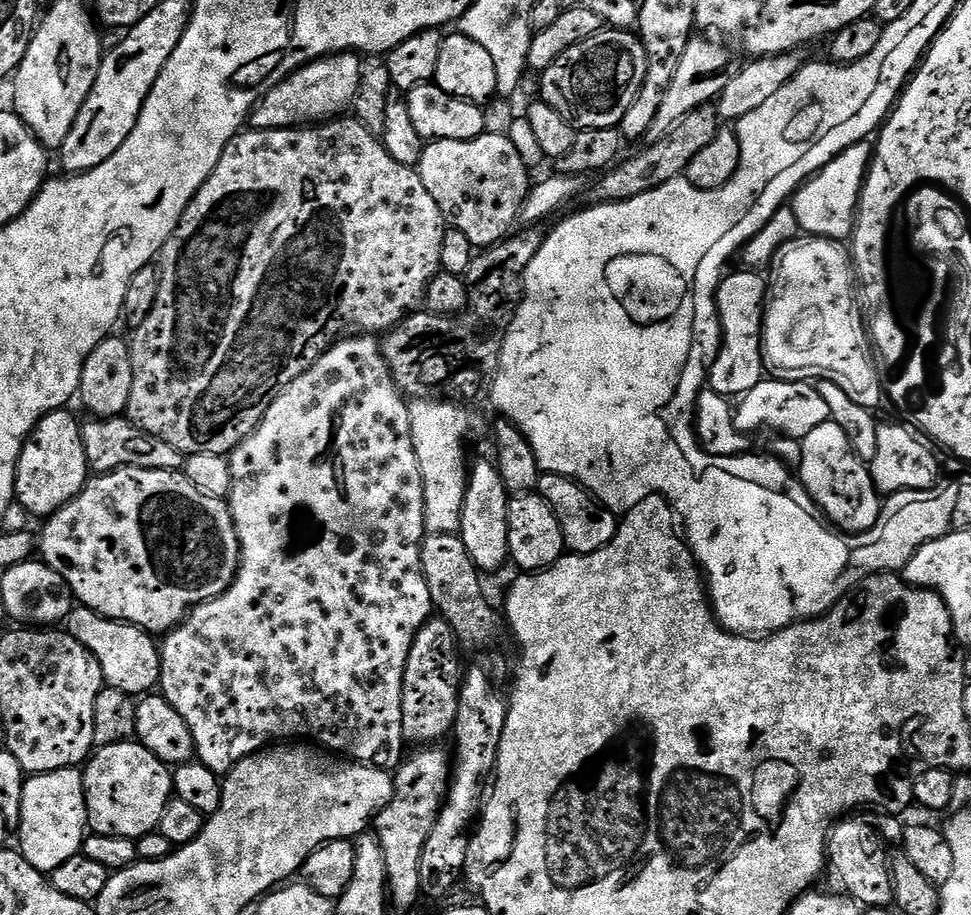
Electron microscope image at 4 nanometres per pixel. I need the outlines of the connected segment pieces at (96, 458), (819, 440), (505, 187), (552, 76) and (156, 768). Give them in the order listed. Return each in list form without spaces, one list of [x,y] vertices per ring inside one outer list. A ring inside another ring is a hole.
[[[127,415],[92,418],[89,421],[89,424],[85,423],[81,427],[80,433],[82,434],[82,446],[86,446],[88,466],[93,473],[112,472],[115,468],[145,468],[146,470],[166,470],[167,472],[179,472],[183,469],[186,459],[183,452],[174,450],[174,446],[170,446],[170,442],[162,442],[162,438],[154,438],[148,432],[137,428]]]
[[[829,419],[818,427],[812,429],[809,434],[800,440],[800,464],[798,473],[807,492],[818,507],[823,510],[825,516],[832,524],[838,525],[840,529],[854,533],[864,528],[864,510],[872,510],[872,516],[878,520],[880,506],[882,503],[880,494],[873,482],[869,465],[858,457],[843,428]]]
[[[482,135],[473,140],[433,140],[425,143],[418,171],[426,190],[430,190],[438,210],[451,227],[462,230],[470,238],[473,249],[483,250],[505,240],[517,227],[520,211],[528,197],[530,168],[524,164],[522,155],[507,136]]]
[[[608,26],[570,46],[566,54],[544,69],[540,76],[540,96],[577,129],[615,128],[622,122],[622,114],[630,110],[634,98],[638,98],[647,73],[648,55],[639,35]]]
[[[127,740],[114,746],[96,748],[83,765],[88,827],[97,836],[121,836],[139,840],[159,829],[162,810],[173,799],[173,769],[162,763],[146,746]]]

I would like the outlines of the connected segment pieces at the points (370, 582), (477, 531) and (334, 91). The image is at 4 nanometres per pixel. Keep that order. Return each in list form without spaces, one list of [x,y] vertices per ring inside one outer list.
[[[359,334],[352,336],[349,340],[345,338],[337,339],[336,343],[323,352],[290,386],[276,395],[274,402],[266,410],[260,425],[252,431],[239,446],[230,453],[232,465],[230,474],[232,475],[232,489],[226,497],[228,509],[232,512],[236,533],[240,539],[240,568],[236,571],[236,580],[227,590],[218,598],[207,600],[205,604],[197,604],[191,612],[184,618],[184,623],[179,624],[177,628],[172,629],[163,637],[162,647],[160,648],[160,682],[159,691],[164,699],[182,714],[186,726],[190,726],[190,734],[194,734],[194,746],[196,747],[196,760],[205,764],[210,770],[218,774],[227,774],[232,771],[232,767],[238,762],[242,762],[246,757],[254,755],[271,745],[273,742],[288,742],[295,738],[300,742],[311,742],[324,750],[331,750],[336,754],[343,754],[353,761],[370,764],[374,768],[385,770],[395,770],[400,767],[400,761],[406,752],[406,741],[404,731],[402,730],[402,682],[404,681],[404,671],[406,670],[406,658],[410,658],[410,646],[414,646],[414,638],[418,630],[433,615],[434,609],[432,599],[430,598],[430,586],[426,586],[426,574],[422,570],[422,542],[426,535],[424,526],[424,486],[422,470],[418,462],[418,454],[414,450],[414,438],[412,437],[412,419],[408,413],[410,404],[406,399],[400,387],[394,382],[392,372],[388,369],[388,363],[384,357],[384,350],[381,341],[372,334]]]
[[[491,459],[480,460],[471,465],[467,473],[465,500],[460,519],[460,541],[470,550],[470,558],[481,573],[496,572],[505,563],[509,563],[508,555],[508,501],[510,493],[502,482],[500,472]]]
[[[334,52],[320,60],[305,64],[286,77],[277,88],[272,88],[252,109],[250,124],[257,128],[294,128],[309,122],[324,122],[336,118],[356,97],[360,81],[361,57],[354,52]]]

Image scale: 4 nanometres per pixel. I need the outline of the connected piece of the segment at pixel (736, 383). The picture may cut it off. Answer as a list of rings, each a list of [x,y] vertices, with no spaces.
[[[748,268],[727,273],[716,292],[716,309],[721,327],[720,350],[709,368],[708,386],[727,398],[738,398],[752,390],[764,378],[763,309],[767,297],[767,279]]]

